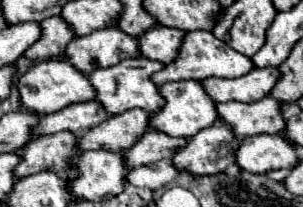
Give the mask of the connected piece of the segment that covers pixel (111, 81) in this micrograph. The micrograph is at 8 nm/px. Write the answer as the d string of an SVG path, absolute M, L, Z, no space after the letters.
M134 57L134 59L120 61L118 65L108 67L108 69L94 69L92 73L88 73L88 81L96 89L94 99L104 107L106 113L116 115L116 113L124 113L134 107L140 107L152 113L162 107L162 97L158 97L158 87L150 81L150 73L162 67L164 65L158 65L158 61L146 61L144 57Z

